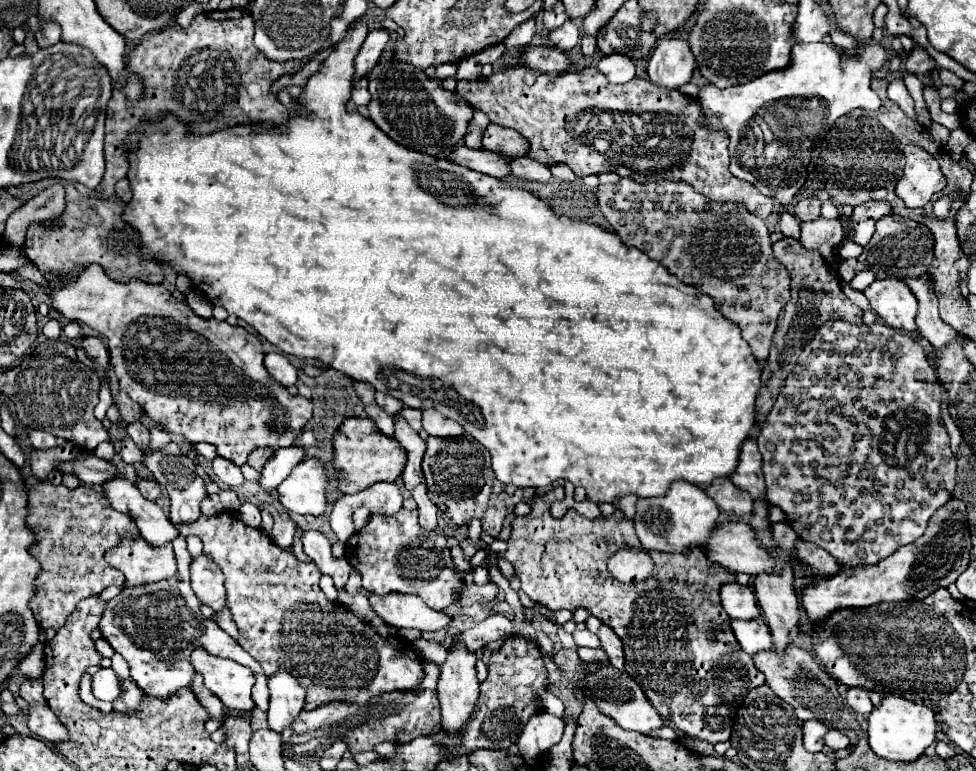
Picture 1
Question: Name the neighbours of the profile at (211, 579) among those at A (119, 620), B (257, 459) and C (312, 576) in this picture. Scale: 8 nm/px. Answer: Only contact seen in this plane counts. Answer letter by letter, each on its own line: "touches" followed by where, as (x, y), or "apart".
A: touches (190, 582)
B: apart
C: touches (221, 571)

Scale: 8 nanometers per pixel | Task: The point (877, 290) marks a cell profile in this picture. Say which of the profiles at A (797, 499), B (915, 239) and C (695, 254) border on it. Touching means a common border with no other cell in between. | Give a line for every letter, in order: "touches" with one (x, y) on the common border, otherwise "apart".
A: touches (890, 325)
B: touches (895, 277)
C: apart

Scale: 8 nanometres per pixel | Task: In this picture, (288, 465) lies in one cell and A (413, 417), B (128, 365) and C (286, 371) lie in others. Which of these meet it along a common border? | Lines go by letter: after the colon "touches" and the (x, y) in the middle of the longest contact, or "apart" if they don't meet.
A: apart
B: touches (283, 447)
C: apart

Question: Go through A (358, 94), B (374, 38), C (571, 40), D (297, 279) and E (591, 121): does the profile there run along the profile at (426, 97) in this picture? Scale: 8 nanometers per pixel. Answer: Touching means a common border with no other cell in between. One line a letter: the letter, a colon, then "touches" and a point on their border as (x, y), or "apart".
A: touches (368, 90)
B: touches (372, 67)
C: apart
D: touches (401, 144)
E: touches (465, 99)

